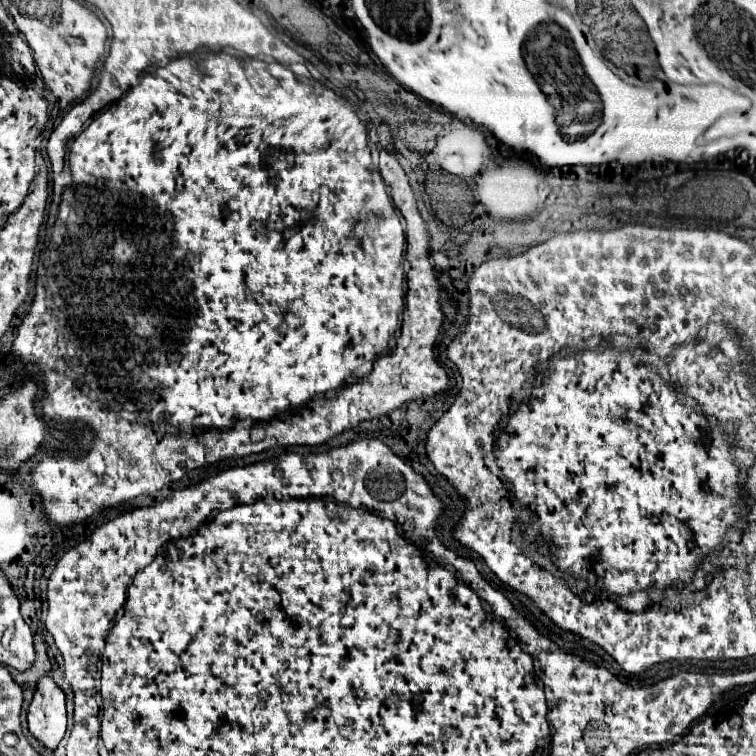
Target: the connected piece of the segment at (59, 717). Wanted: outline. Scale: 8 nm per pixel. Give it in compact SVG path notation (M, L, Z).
M42 677L38 679L36 691L34 691L34 699L28 707L28 729L30 733L46 747L56 749L56 745L60 743L60 739L66 733L66 695L64 691L54 683L52 677Z

